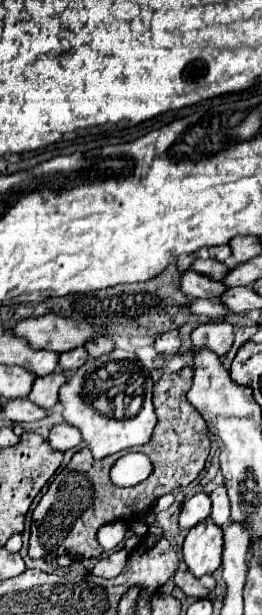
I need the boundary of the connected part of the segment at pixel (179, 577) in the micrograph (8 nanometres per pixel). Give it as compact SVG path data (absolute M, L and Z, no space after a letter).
M188 570L186 572L176 572L174 582L176 582L176 586L180 586L184 590L186 596L192 596L192 598L206 598L216 586L216 582L210 574L206 574L202 578L196 578Z

